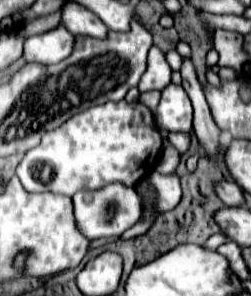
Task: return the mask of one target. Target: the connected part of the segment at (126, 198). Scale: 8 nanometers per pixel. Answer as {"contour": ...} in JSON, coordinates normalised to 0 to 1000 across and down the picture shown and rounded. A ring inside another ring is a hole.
{"contour":[[[446,622],[446,628],[422,628],[406,642],[375,642],[375,649],[295,655],[287,682],[295,682],[303,764],[351,811],[486,797],[566,730],[566,676],[558,676],[542,635],[502,635],[478,622]]]}

